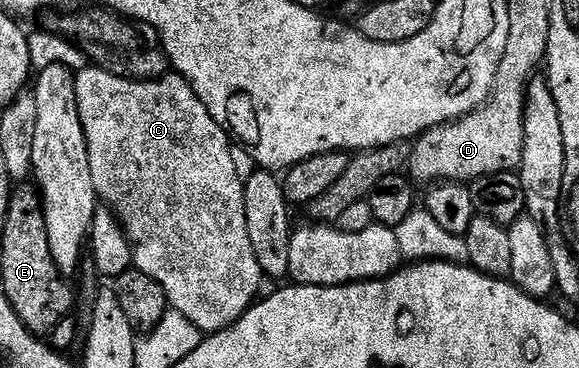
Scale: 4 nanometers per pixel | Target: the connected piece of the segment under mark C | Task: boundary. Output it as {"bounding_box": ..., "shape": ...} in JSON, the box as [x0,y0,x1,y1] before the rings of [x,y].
{"bounding_box":[75,65,262,333],"shape":[[[88,65],[84,70],[77,70],[75,76],[78,111],[82,117],[90,157],[90,177],[94,181],[97,196],[116,216],[133,246],[132,261],[135,270],[146,273],[146,277],[154,277],[154,281],[158,281],[158,285],[162,285],[166,293],[169,308],[182,313],[182,317],[186,317],[186,321],[190,321],[201,333],[215,333],[231,327],[247,313],[253,303],[257,302],[261,294],[259,291],[262,272],[258,265],[258,257],[254,257],[254,248],[250,246],[250,233],[246,230],[244,181],[239,179],[237,170],[234,169],[229,132],[220,127],[218,121],[214,121],[214,117],[210,117],[206,105],[202,105],[192,86],[181,75],[169,73],[160,79],[127,79],[114,73],[106,73],[95,65]]]}

